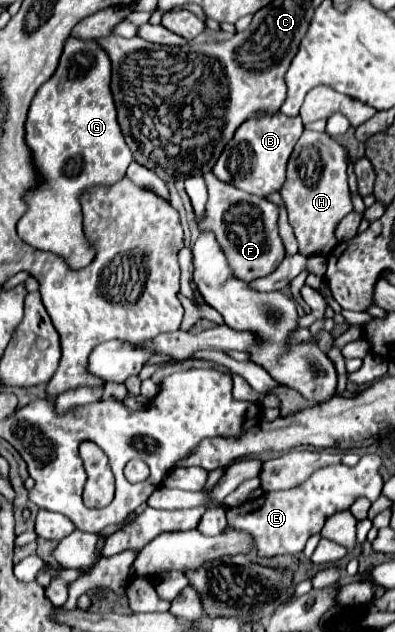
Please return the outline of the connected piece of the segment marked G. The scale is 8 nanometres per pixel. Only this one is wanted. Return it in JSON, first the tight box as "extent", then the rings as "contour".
{"extent":[17,36,133,270],"contour":[[[71,36],[65,42],[57,72],[37,90],[25,124],[25,140],[39,168],[41,184],[35,192],[29,192],[29,210],[19,220],[17,232],[23,242],[61,256],[73,270],[89,266],[95,258],[95,250],[87,242],[81,226],[81,192],[97,184],[115,184],[133,162],[117,124],[109,82],[111,64],[107,52],[97,40]]]}

